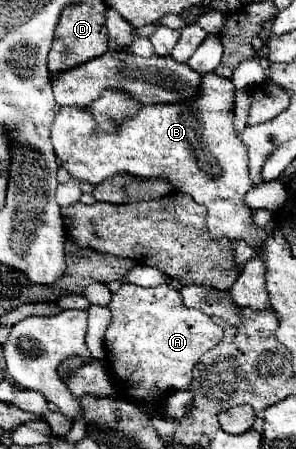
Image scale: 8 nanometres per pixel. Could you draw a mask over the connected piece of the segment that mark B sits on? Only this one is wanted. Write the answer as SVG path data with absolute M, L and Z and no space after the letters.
M211 72L203 76L201 94L195 100L181 104L141 106L135 116L131 116L121 124L121 128L117 128L117 132L95 132L97 128L95 120L91 112L85 108L77 108L77 106L61 108L51 126L51 142L59 166L63 166L71 174L71 180L57 186L57 204L71 206L79 202L83 194L81 182L89 182L97 186L107 178L123 172L137 178L163 178L169 180L173 188L189 194L197 204L203 204L207 208L207 228L213 238L227 236L229 240L245 240L255 248L263 246L261 232L253 224L253 216L251 216L253 210L243 200L245 194L253 188L253 182L249 178L245 144L241 142L239 134L233 128L233 96L235 96L233 82L229 78L221 78Z

